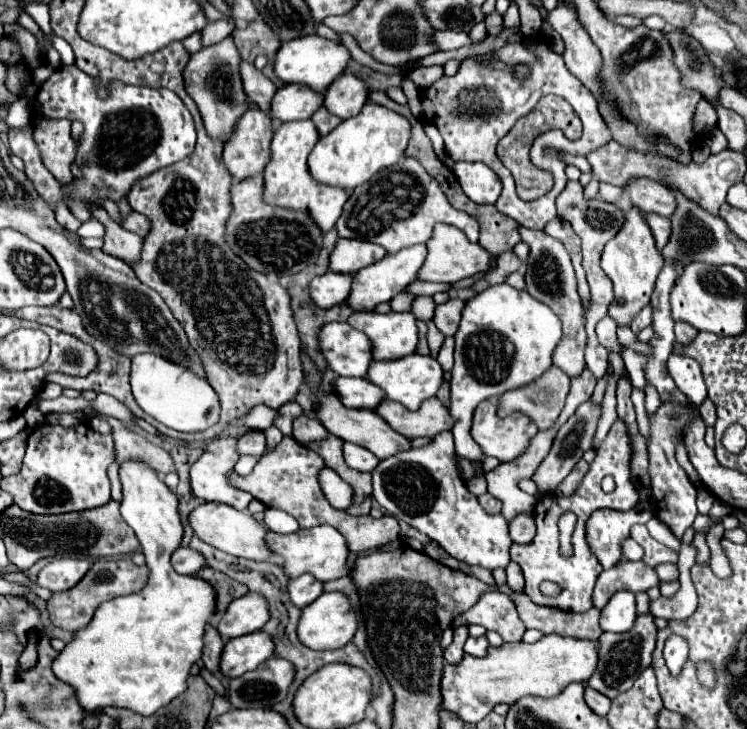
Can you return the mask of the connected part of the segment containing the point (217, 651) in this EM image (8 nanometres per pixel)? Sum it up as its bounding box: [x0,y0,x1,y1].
[203,626,223,674]

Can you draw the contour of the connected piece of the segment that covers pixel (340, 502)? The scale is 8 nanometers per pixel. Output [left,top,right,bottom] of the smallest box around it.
[319,467,353,510]

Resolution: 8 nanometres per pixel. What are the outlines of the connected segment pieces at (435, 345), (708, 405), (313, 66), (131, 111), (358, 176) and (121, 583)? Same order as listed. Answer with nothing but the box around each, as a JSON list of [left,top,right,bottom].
[[427,320,445,358],[699,400,717,426],[275,34,351,94],[9,66,195,206],[309,102,411,190],[47,560,149,632]]

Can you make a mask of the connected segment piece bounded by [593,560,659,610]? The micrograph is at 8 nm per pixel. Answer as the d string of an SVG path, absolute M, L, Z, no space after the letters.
M621 562L615 568L603 570L597 578L595 590L593 590L593 606L603 610L609 598L619 592L619 590L629 590L629 592L641 592L649 590L653 586L659 586L657 572L647 566L645 562Z

